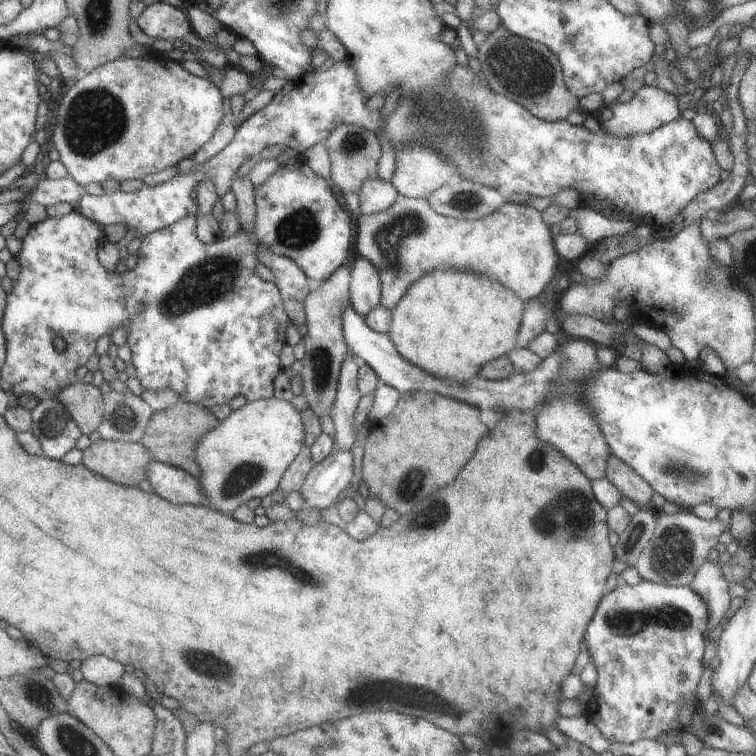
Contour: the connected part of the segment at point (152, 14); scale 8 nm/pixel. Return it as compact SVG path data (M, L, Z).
M162 1L145 5L134 20L143 34L155 39L174 41L183 38L190 30L184 11Z

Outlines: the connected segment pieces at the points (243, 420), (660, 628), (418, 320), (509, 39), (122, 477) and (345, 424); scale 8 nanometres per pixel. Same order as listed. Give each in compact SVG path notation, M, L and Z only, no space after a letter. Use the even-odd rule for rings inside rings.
M271 396L268 399L259 399L254 401L247 401L240 408L232 410L223 420L219 421L217 426L211 430L204 432L200 437L194 448L194 461L198 464L200 476L197 480L200 482L203 494L206 496L205 506L210 509L219 511L223 514L230 514L237 506L244 504L247 500L253 497L263 497L266 494L273 492L277 486L278 480L281 478L283 471L288 467L288 464L297 456L297 453L303 448L303 418L301 412L295 408L290 402L284 400L277 400Z
M643 579L635 585L627 585L625 582L619 581L613 590L607 592L607 594L599 599L595 612L591 620L587 623L585 633L583 633L582 642L585 643L587 654L596 670L596 683L591 701L587 704L587 707L584 707L582 714L589 722L594 724L594 727L599 730L605 740L608 740L609 743L631 744L639 739L655 739L664 732L683 732L677 720L678 711L686 703L697 702L695 692L703 671L701 656L703 656L705 640L702 634L706 630L706 620L707 611L703 599L699 598L697 593L693 592L688 586L676 587L675 585L662 585L661 583L644 581Z
M435 267L423 274L420 274L407 288L405 292L399 297L399 300L390 308L390 323L387 333L389 340L395 347L395 352L399 354L402 359L420 368L420 371L426 372L431 376L439 377L440 379L447 379L455 381L459 384L465 384L476 376L477 369L491 359L506 355L515 347L516 336L520 325L520 318L524 309L524 302L515 296L510 290L503 288L497 281L492 281L486 276L478 275L477 273L465 272L463 269L455 270L455 268Z
M498 26L485 41L477 45L476 50L481 72L487 78L489 88L525 107L534 117L556 121L580 109L578 98L565 88L557 57L542 44L515 36Z
M95 440L82 451L81 464L108 481L137 487L146 476L150 454L141 444L112 440Z
M345 356L338 372L336 391L328 410L334 428L331 452L349 451L355 440L357 430L354 429L353 415L362 395L356 387L356 372L360 364L355 356Z

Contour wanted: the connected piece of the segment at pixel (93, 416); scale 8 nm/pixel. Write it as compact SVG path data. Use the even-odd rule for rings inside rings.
M77 380L77 382L63 387L57 393L55 399L68 410L70 417L81 431L81 434L89 436L91 433L95 432L99 423L102 421L104 415L102 394L97 387L94 387L90 383L83 384L80 380Z

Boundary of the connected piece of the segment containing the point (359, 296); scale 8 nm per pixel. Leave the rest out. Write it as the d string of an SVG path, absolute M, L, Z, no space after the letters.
M357 258L350 268L350 308L359 316L367 314L380 304L380 288L379 273L375 265L370 260Z

